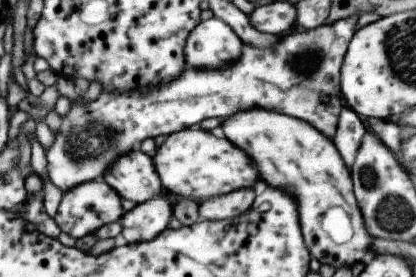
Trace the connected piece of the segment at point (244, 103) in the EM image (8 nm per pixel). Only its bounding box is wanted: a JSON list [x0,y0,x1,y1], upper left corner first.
[45,16,356,193]

